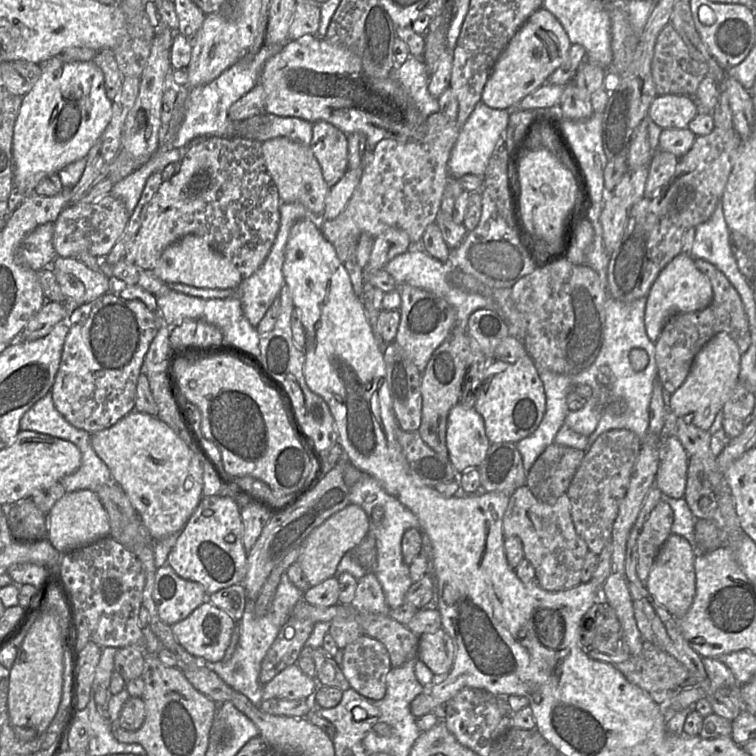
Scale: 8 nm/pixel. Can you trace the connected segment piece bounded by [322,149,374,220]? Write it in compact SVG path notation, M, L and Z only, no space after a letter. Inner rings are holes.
M366 149L362 155L361 166L357 169L347 169L343 177L332 187L325 199L323 219L335 219L346 207L355 189L360 183L365 166L372 159L374 150Z

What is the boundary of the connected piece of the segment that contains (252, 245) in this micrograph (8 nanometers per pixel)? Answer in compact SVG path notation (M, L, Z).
M209 137L200 144L190 147L185 155L180 160L180 168L176 174L167 181L163 181L149 202L144 220L141 227L133 241L133 244L125 256L124 260L133 264L141 269L152 271L155 269L158 260L160 259L163 251L174 242L183 238L186 235L196 235L204 240L218 253L228 258L233 265L238 269L243 278L251 276L256 272L264 263L267 255L269 254L272 245L275 241L277 232L280 226L280 205L282 203L277 187L274 184L271 176L269 175L261 148L262 142L256 139L247 139L243 137Z

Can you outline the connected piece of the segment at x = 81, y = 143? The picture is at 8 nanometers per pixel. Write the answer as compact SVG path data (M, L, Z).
M53 56L38 65L41 75L23 96L13 128L9 213L34 193L42 178L85 157L112 115L112 101L106 95L103 72L93 61L63 62Z

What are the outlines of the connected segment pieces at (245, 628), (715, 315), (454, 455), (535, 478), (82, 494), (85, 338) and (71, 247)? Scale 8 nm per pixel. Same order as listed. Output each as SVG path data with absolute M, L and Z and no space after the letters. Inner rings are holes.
M286 572L283 573L272 604L264 616L258 617L255 614L255 601L249 601L246 598L244 613L239 621L239 640L229 661L209 662L202 658L196 659L198 662L201 662L202 665L214 671L228 686L245 695L255 706L259 707L263 701L263 685L259 682L262 660L281 628L291 617L294 606L303 599L303 595L304 592L300 591L289 581Z
M694 259L696 268L704 274L712 287L711 303L698 311L677 313L668 318L654 343L657 377L663 389L673 394L685 381L692 362L701 348L717 333L726 332L735 341L741 355L751 343L747 316L742 300L725 275L710 262Z
M457 403L450 409L446 424L446 447L448 458L457 473L478 468L490 445L483 419L474 408L465 408Z
M552 443L526 472L524 485L538 501L553 504L566 493L584 455L582 450Z
M87 489L65 494L54 504L47 515L48 537L58 551L68 553L110 537L109 518L98 495Z
M108 292L91 302L69 310L67 319L69 323L69 332L65 338L60 366L51 389L53 403L57 411L68 423L78 429L88 432L89 434L93 434L113 426L134 410L137 380L139 375L142 373L142 365L149 346L163 323L158 312L150 310L142 301L138 299L125 300L122 299L118 294L112 292Z
M111 194L91 203L75 203L62 210L54 222L53 246L57 257L76 257L87 251L98 259L105 259L123 235L129 221L125 204Z

